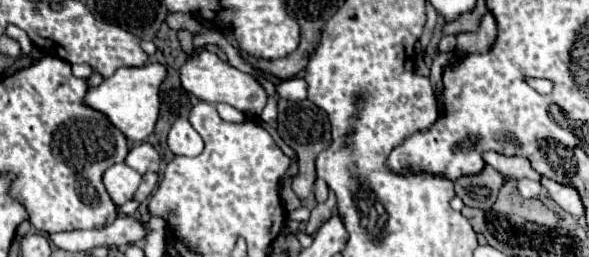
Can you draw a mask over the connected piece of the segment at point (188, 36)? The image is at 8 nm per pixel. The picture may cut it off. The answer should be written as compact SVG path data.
M180 30L177 32L177 38L183 52L190 56L193 49L193 34L186 30Z

